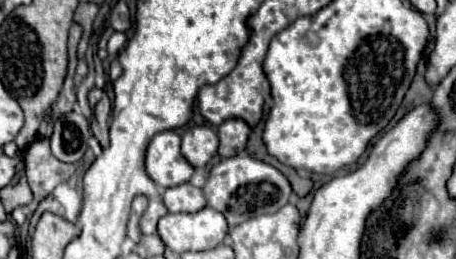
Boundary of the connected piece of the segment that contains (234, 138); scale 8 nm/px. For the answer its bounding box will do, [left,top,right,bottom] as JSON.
[218,119,250,157]

